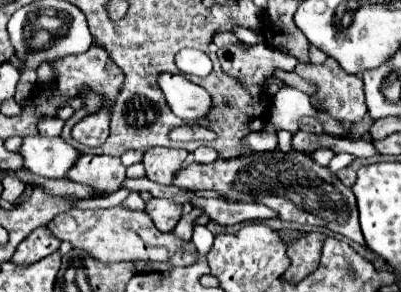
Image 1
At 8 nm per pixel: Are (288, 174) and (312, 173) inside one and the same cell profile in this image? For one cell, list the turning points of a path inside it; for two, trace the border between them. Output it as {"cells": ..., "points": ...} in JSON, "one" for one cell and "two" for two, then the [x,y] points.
{"cells":"one","points":[[300,172]]}

